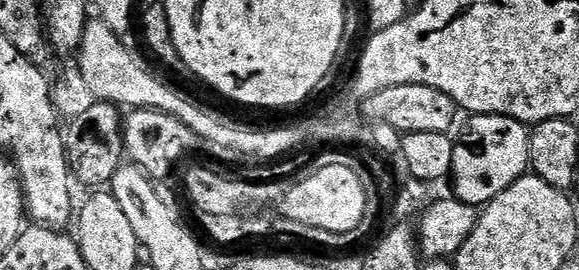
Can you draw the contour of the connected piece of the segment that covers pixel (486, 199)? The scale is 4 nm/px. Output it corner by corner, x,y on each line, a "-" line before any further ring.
472,115
470,120
471,128
475,131
475,148
471,144
456,143
453,150
453,166
451,167
449,184
455,187
454,199
466,204
486,206
493,198
497,198
497,194
501,194
501,190
513,186
513,182
528,175
531,168
531,134
528,125
508,116

